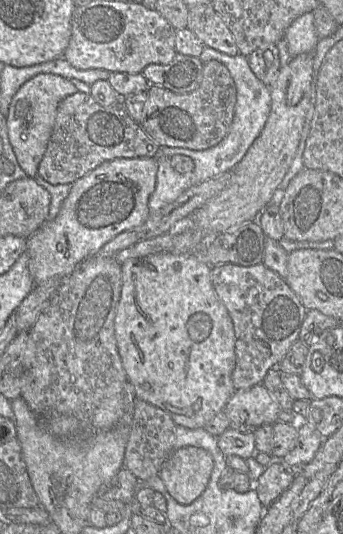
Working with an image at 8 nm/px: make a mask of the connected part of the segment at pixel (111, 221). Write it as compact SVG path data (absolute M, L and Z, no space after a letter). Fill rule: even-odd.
M118 158L107 161L71 184L57 216L33 233L27 242L28 269L34 285L52 278L66 278L86 258L94 256L104 244L123 231L142 225L150 215L149 197L156 186L157 158Z

